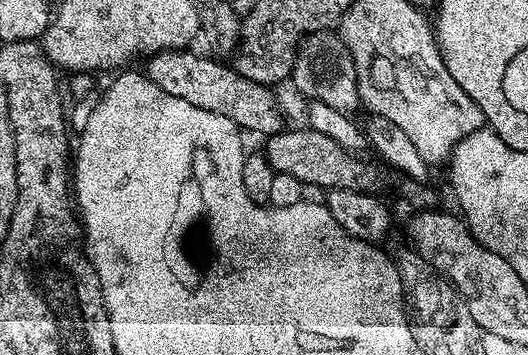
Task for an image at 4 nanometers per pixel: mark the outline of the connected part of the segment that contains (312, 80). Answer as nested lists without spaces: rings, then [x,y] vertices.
[[[319,31],[305,35],[296,48],[296,64],[292,66],[290,83],[300,91],[305,91],[309,100],[325,103],[335,111],[352,113],[361,106],[360,94],[356,88],[356,70],[348,53],[348,47],[332,31]]]

